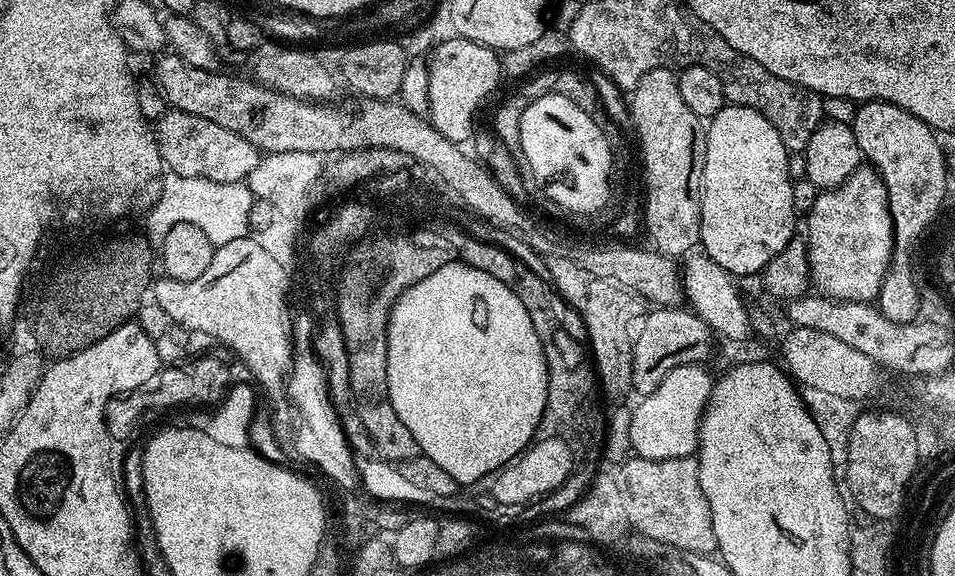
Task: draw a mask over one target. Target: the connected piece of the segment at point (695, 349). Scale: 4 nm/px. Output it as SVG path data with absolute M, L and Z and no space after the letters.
M653 307L644 318L642 334L638 334L636 349L632 355L633 389L640 394L650 393L658 386L658 382L662 382L662 378L666 378L666 374L670 374L670 370L707 361L712 339L714 333L706 322L687 307Z

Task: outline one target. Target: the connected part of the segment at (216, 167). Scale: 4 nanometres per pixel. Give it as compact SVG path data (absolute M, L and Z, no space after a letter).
M175 110L165 111L158 121L160 157L169 173L189 178L204 178L218 183L238 184L247 181L248 175L258 166L262 153L246 138L194 114Z

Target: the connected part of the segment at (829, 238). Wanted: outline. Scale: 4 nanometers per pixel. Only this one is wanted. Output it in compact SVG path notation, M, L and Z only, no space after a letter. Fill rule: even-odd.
M856 168L854 174L850 174L850 178L837 188L823 189L817 195L814 206L806 213L806 220L811 287L831 300L875 301L894 255L888 195L875 168Z

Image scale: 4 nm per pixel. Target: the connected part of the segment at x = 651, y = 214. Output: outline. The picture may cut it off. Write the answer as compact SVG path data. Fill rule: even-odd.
M670 68L654 69L641 76L635 89L630 92L630 110L636 114L644 139L644 149L648 153L648 181L651 187L651 199L647 201L642 224L648 228L652 239L651 247L662 255L684 258L700 244L700 190L704 187L704 155L706 154L705 125L699 116L682 102L678 91L677 73Z

